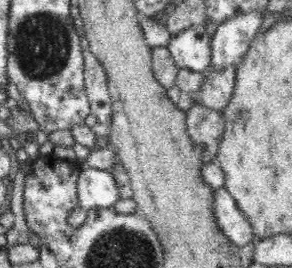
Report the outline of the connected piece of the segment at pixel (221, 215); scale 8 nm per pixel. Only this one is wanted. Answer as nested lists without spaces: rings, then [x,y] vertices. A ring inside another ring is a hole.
[[[224,186],[214,191],[214,211],[218,226],[233,244],[243,246],[252,241],[255,235],[252,225]]]

